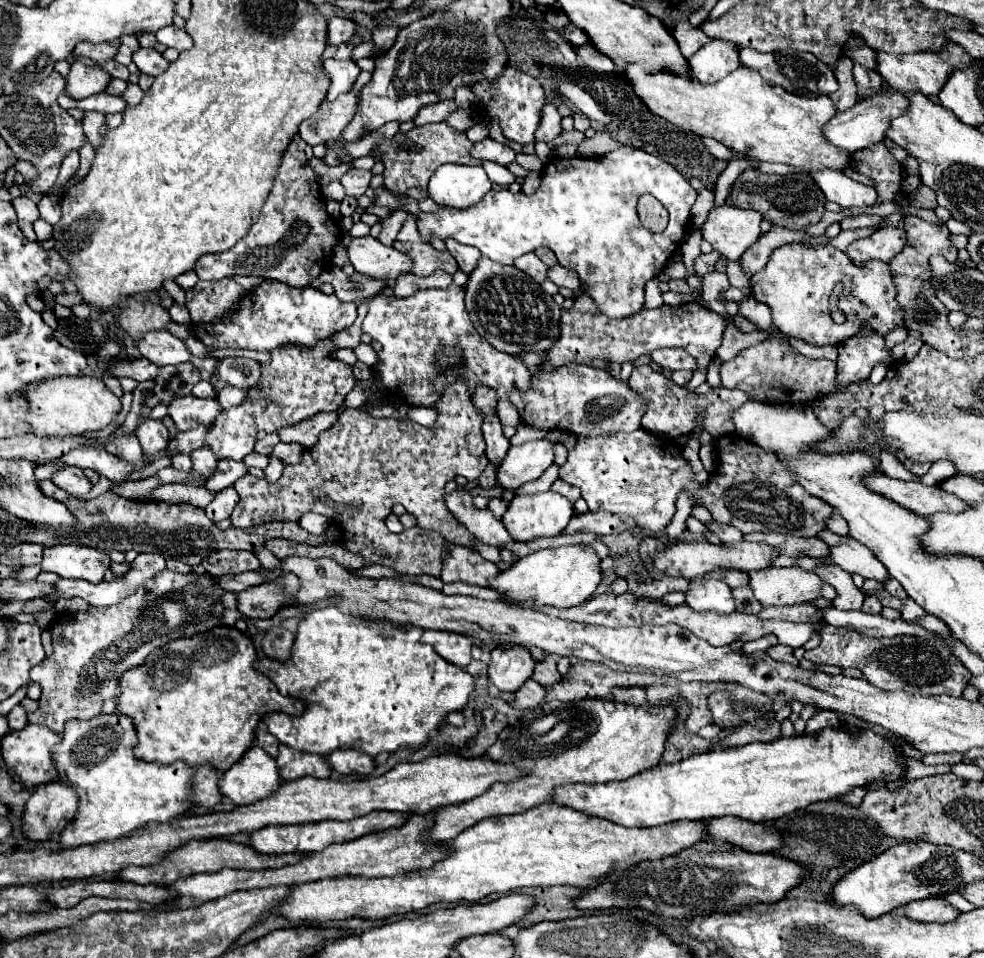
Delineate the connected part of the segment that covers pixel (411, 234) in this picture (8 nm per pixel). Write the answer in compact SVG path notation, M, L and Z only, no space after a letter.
M408 214L398 238L392 244L396 250L408 254L414 260L414 274L416 276L428 276L436 270L446 270L450 274L454 274L458 270L458 264L454 260L454 256L446 250L434 250L430 244L426 244L422 240L422 236L418 236L418 226L416 226L416 216Z

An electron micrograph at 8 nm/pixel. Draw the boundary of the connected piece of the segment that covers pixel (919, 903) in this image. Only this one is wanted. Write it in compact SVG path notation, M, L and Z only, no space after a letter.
M926 898L904 904L904 916L916 922L952 922L960 912L944 898Z

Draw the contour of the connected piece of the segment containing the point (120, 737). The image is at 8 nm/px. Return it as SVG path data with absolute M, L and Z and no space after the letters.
M98 714L90 720L68 720L62 740L58 746L54 746L54 762L58 770L58 778L66 784L70 784L78 796L78 812L72 822L66 824L66 828L60 832L60 846L62 848L76 848L84 844L96 844L104 840L118 840L122 836L132 834L138 828L144 828L148 822L170 822L184 812L192 808L190 792L192 792L192 780L194 780L194 768L190 768L186 762L178 760L174 764L158 764L158 762L146 762L132 754L134 746L138 744L134 720L126 714Z

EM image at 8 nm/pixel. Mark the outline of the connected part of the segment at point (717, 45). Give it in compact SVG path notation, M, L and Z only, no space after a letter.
M710 40L688 60L688 64L698 80L716 82L740 66L738 46L726 40Z

